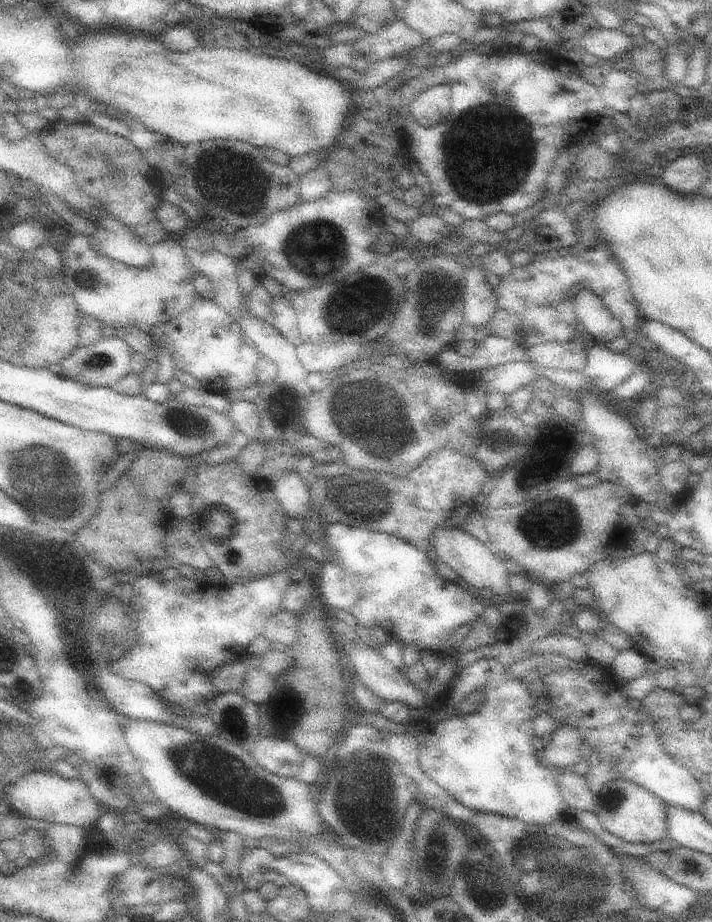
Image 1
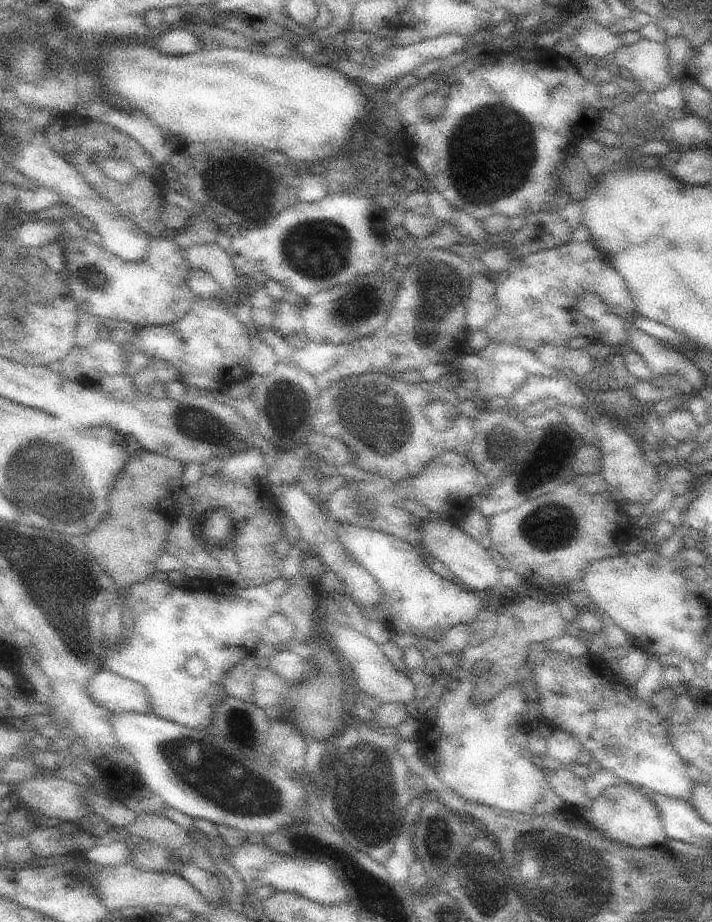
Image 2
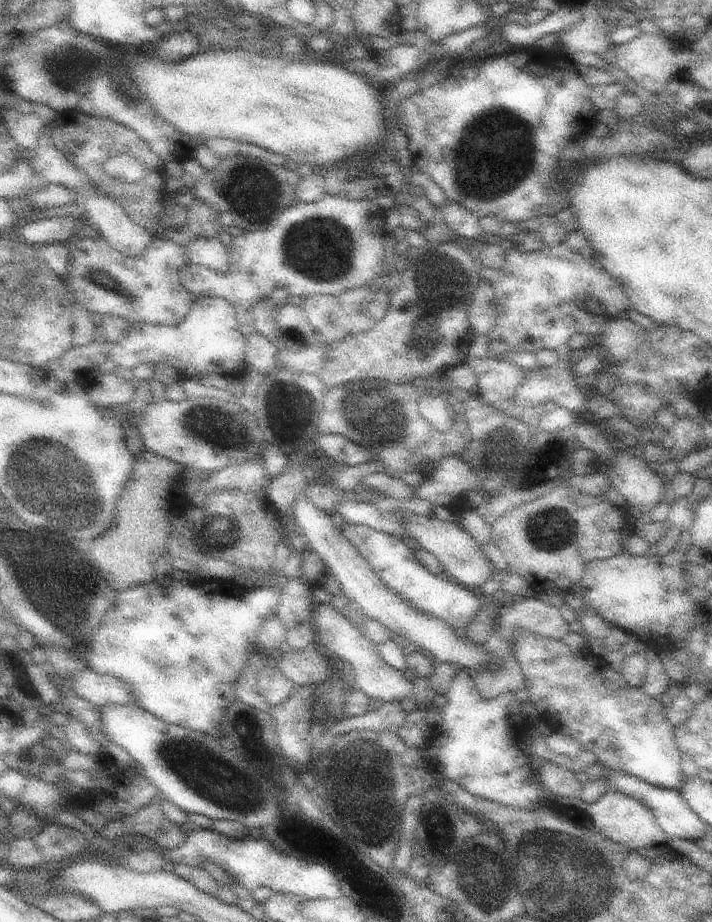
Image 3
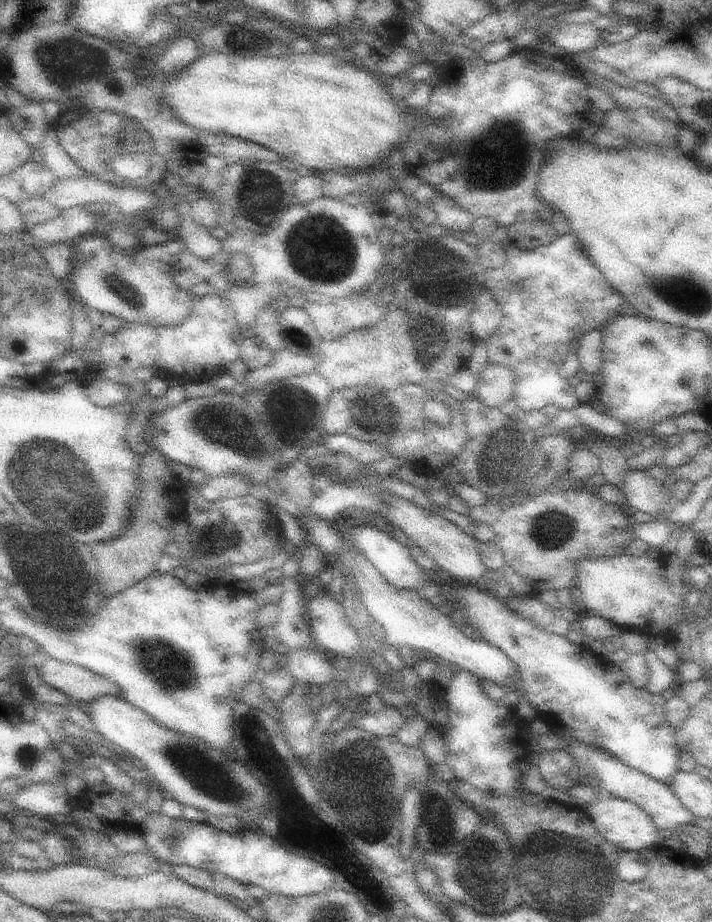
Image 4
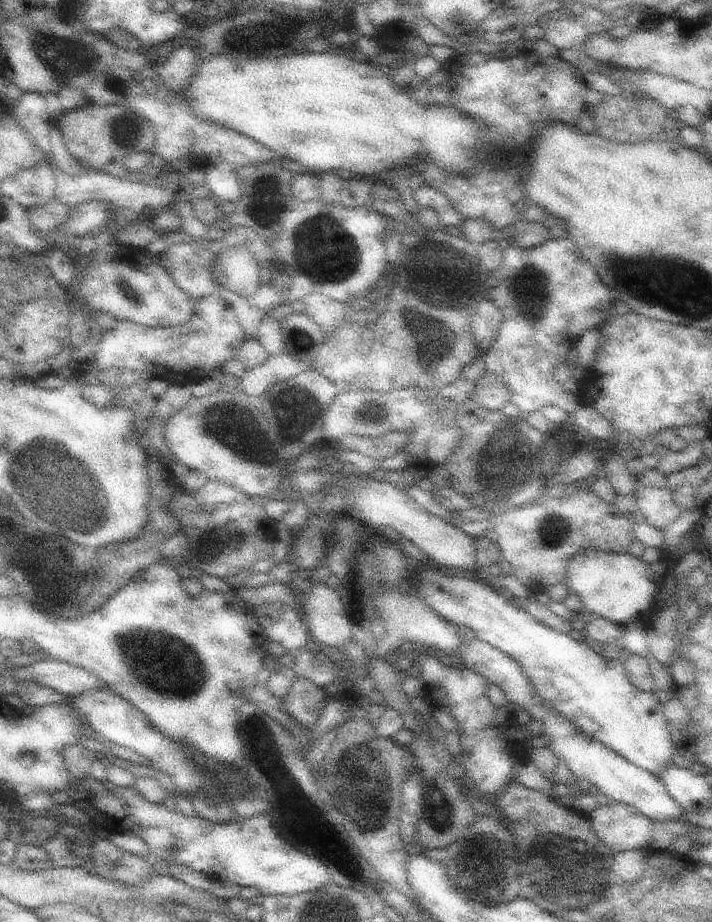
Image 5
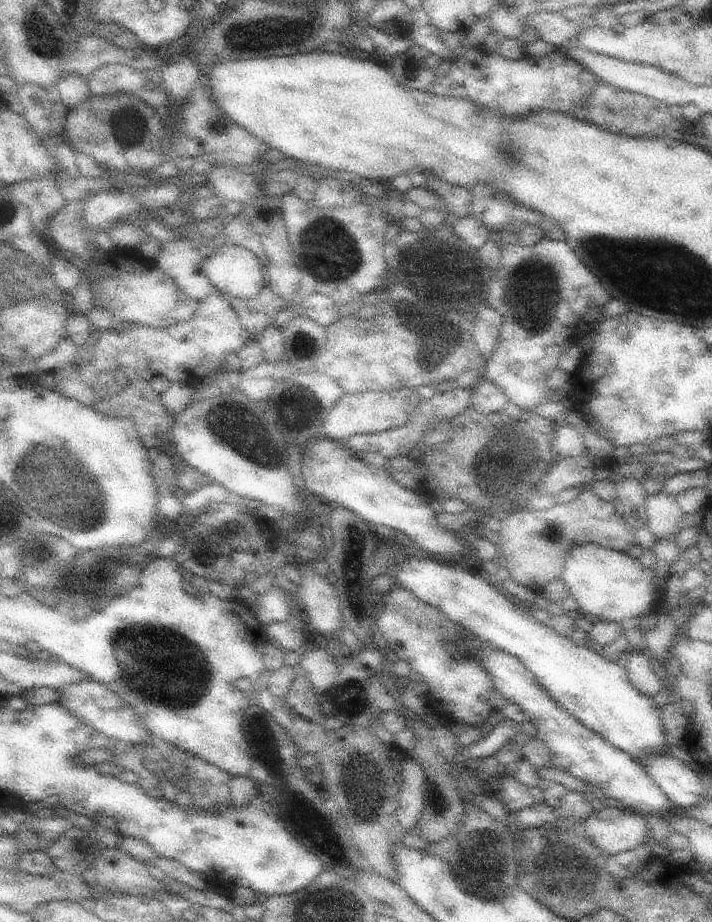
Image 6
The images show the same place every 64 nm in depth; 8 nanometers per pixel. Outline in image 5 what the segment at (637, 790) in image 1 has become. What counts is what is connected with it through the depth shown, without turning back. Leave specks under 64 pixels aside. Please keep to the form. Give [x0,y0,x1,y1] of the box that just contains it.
[587,802,651,854]

